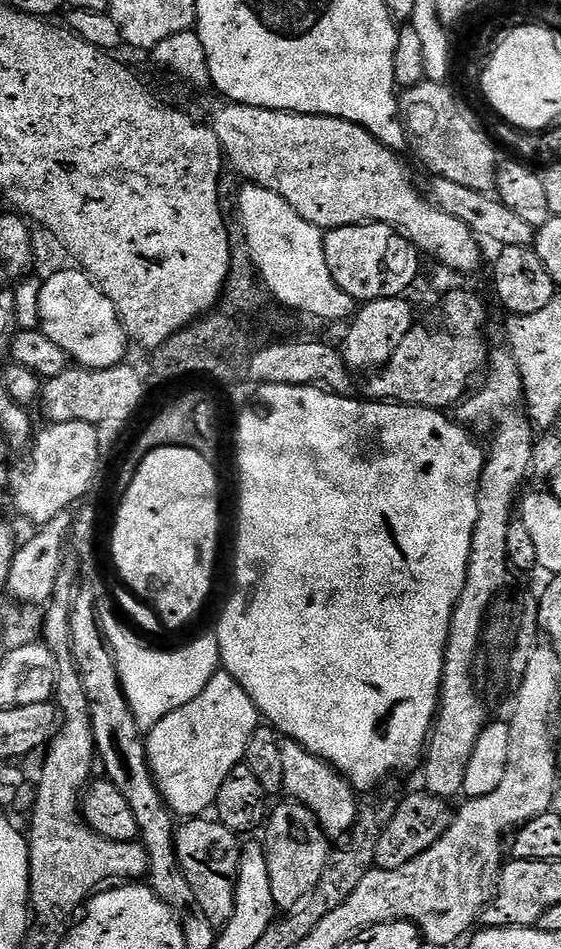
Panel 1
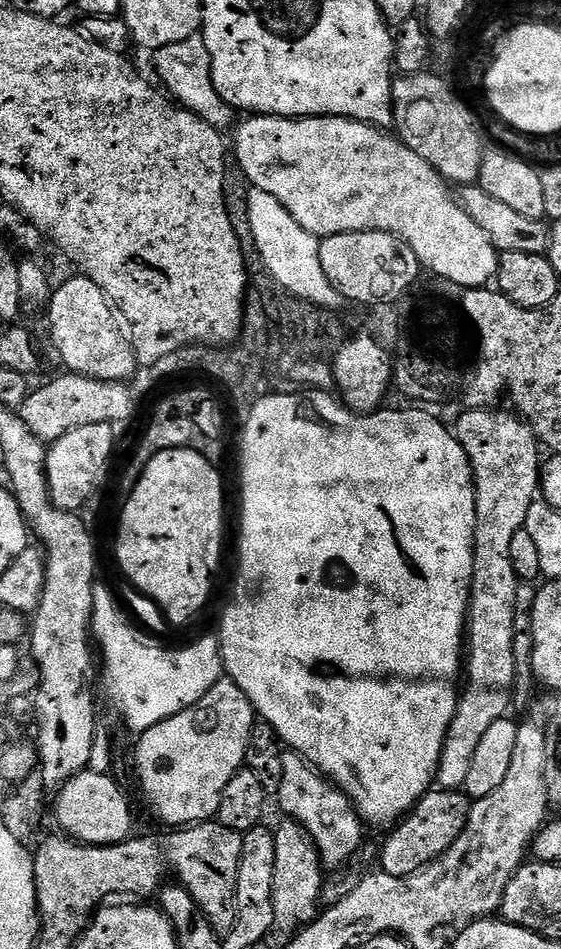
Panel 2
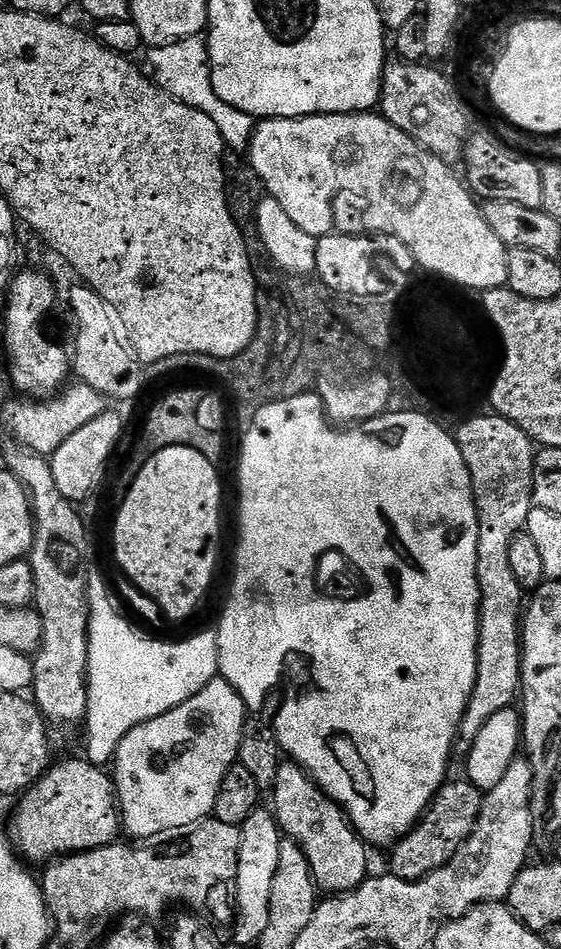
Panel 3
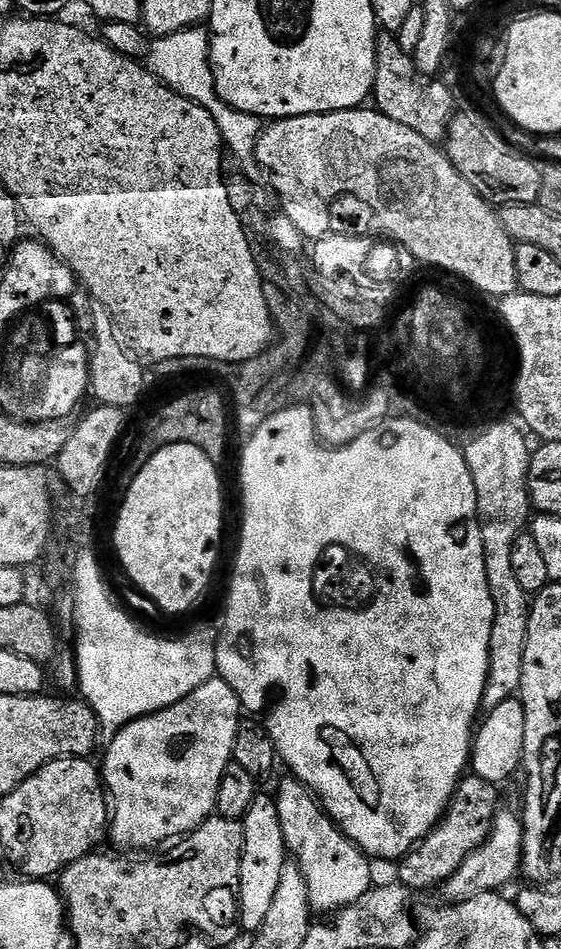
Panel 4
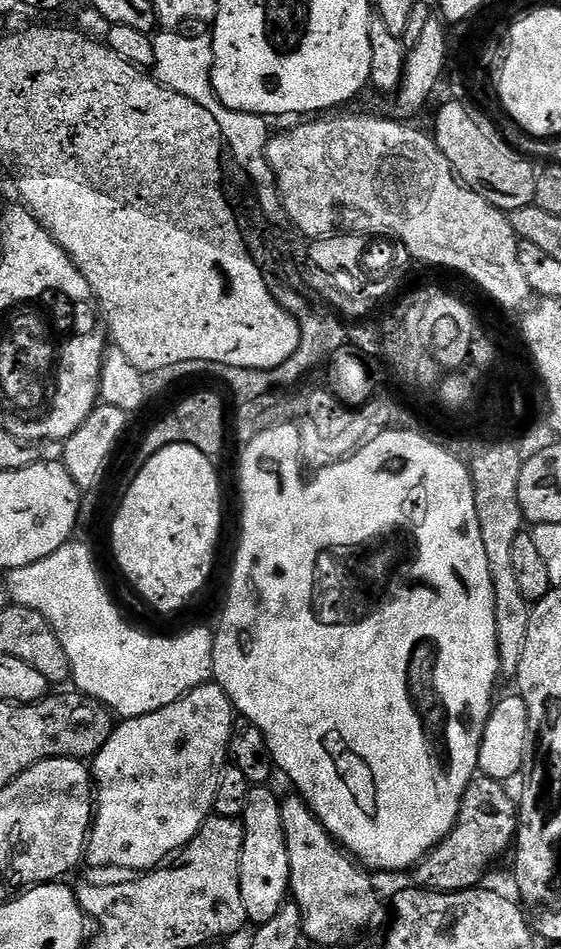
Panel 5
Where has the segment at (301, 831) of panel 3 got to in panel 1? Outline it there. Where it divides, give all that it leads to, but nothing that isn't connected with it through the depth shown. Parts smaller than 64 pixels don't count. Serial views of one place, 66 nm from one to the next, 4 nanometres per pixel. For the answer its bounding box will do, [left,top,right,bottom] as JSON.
[281,738,358,838]

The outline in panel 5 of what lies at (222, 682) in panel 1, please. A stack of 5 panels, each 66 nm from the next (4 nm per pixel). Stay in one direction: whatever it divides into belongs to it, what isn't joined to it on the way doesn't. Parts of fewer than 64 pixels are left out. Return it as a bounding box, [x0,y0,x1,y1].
[87,682,234,874]

